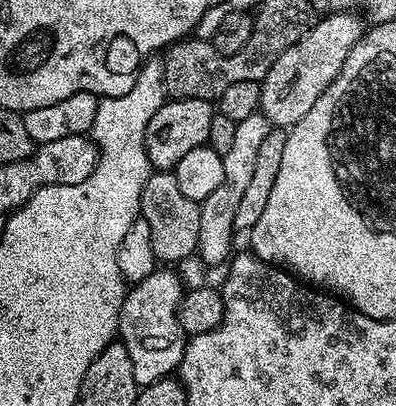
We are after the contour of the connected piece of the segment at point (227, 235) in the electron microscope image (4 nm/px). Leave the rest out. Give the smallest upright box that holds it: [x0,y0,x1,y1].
[197,111,272,265]

